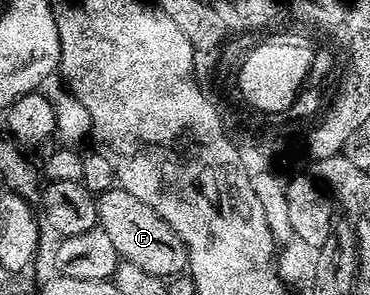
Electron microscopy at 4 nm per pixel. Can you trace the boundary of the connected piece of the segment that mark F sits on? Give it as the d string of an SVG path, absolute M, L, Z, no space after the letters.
M116 186L98 193L97 207L98 227L109 234L113 248L123 260L133 262L133 266L141 266L141 270L149 270L149 274L164 278L180 275L186 269L187 249L163 219L152 208L145 206L145 202L141 202L141 198L133 198L133 194Z

